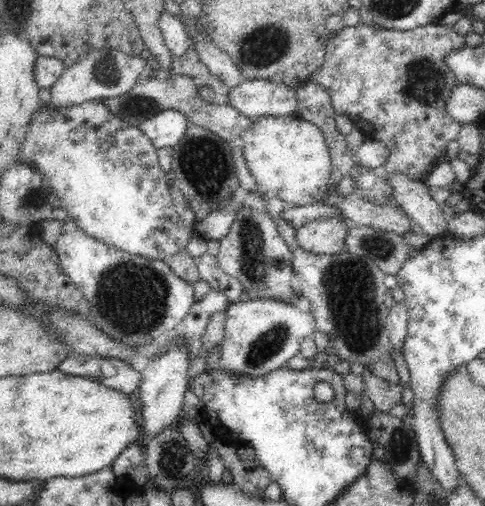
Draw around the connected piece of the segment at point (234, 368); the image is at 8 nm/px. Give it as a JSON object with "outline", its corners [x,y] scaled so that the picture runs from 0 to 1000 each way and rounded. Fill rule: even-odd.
{"outline":[[[524,591],[470,601],[456,698],[449,711],[454,731],[466,739],[501,739],[536,747],[588,723],[610,700],[623,674],[643,664],[649,636],[631,605],[588,593]]]}

